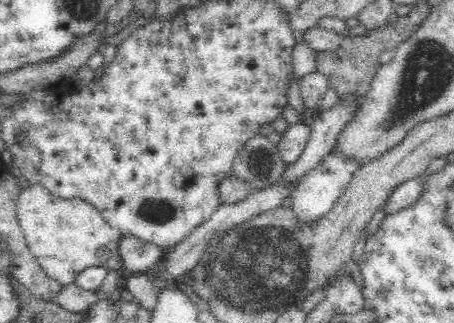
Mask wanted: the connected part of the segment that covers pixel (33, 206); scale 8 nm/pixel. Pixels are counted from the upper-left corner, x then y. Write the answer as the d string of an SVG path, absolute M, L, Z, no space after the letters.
M39 184L20 190L17 221L27 247L47 278L67 286L75 277L90 267L104 267L122 271L119 240L123 235L111 229L89 203L79 199L63 200L51 197Z

